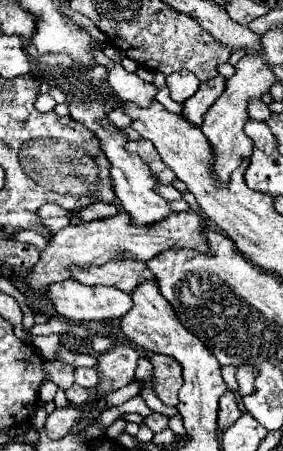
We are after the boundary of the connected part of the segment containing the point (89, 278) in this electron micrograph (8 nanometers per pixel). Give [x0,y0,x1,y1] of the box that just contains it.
[73,253,155,293]

